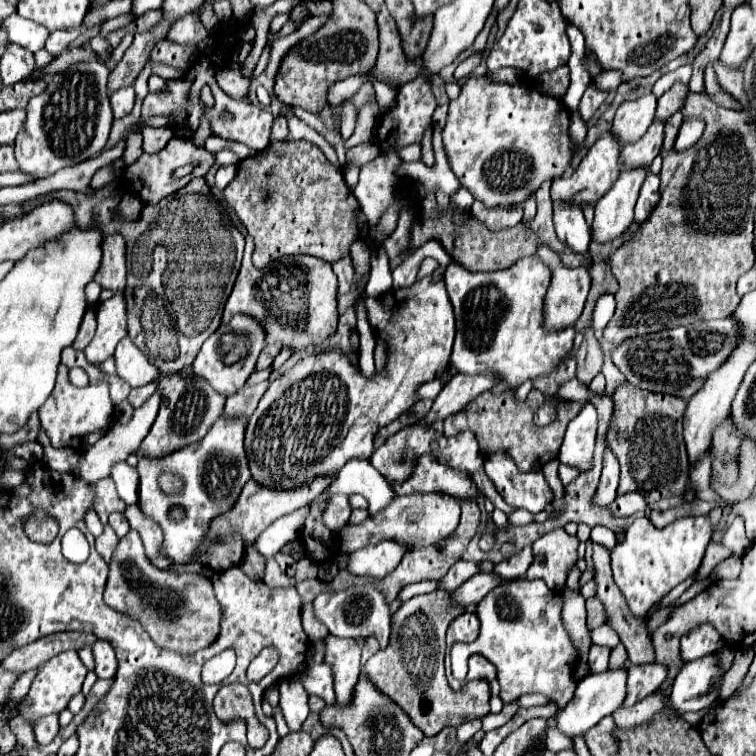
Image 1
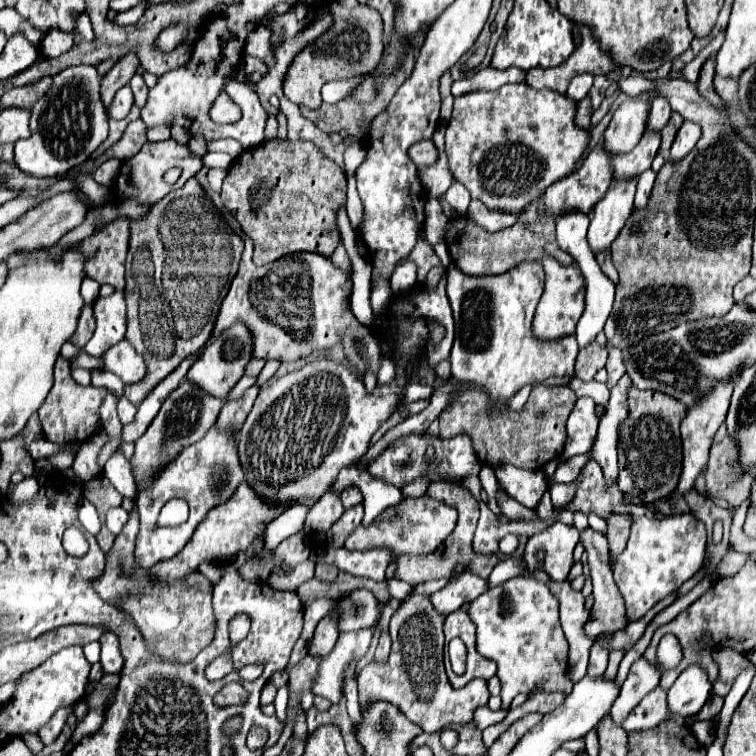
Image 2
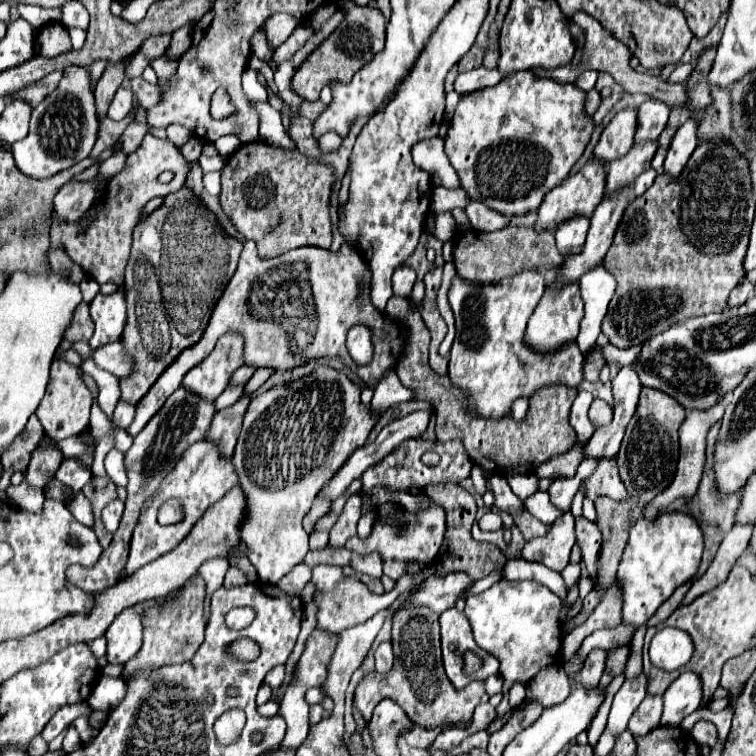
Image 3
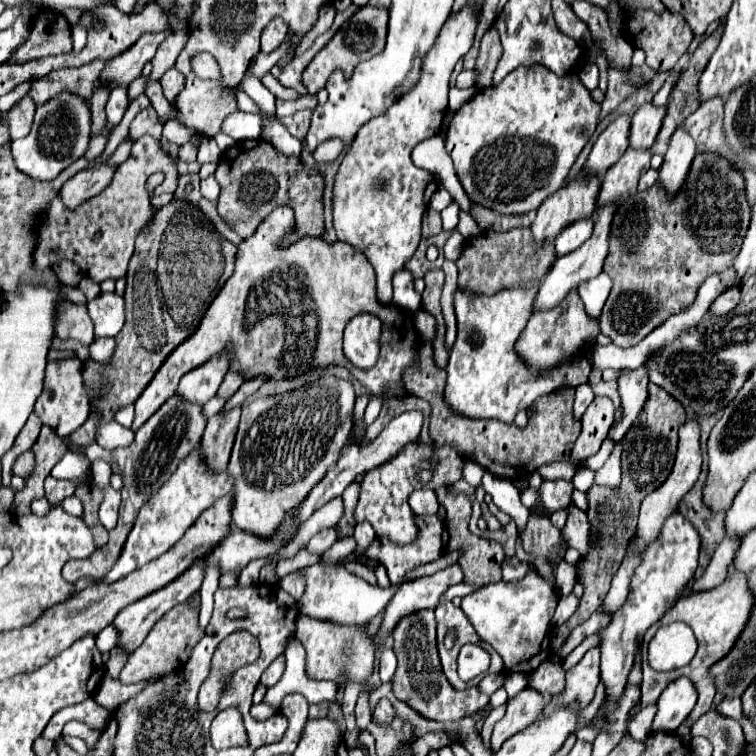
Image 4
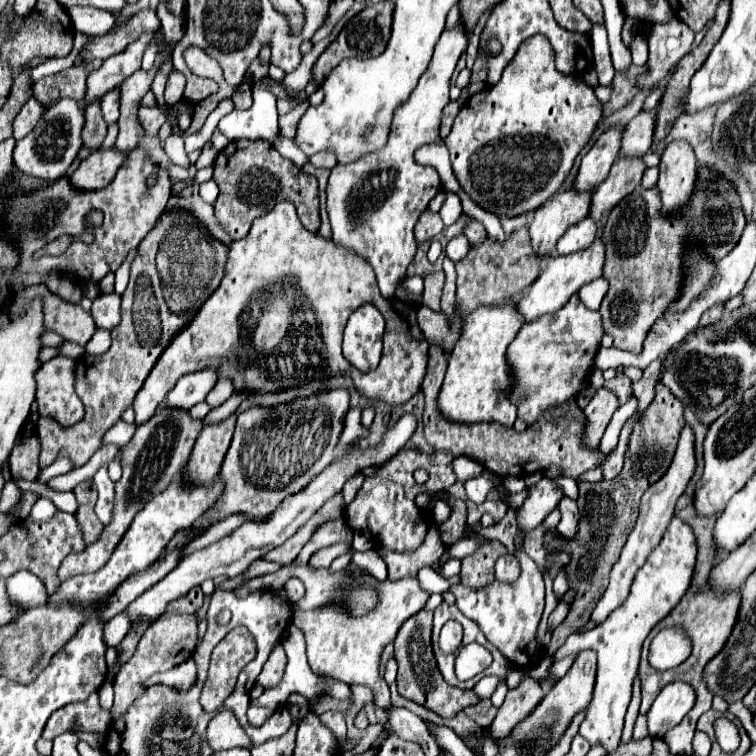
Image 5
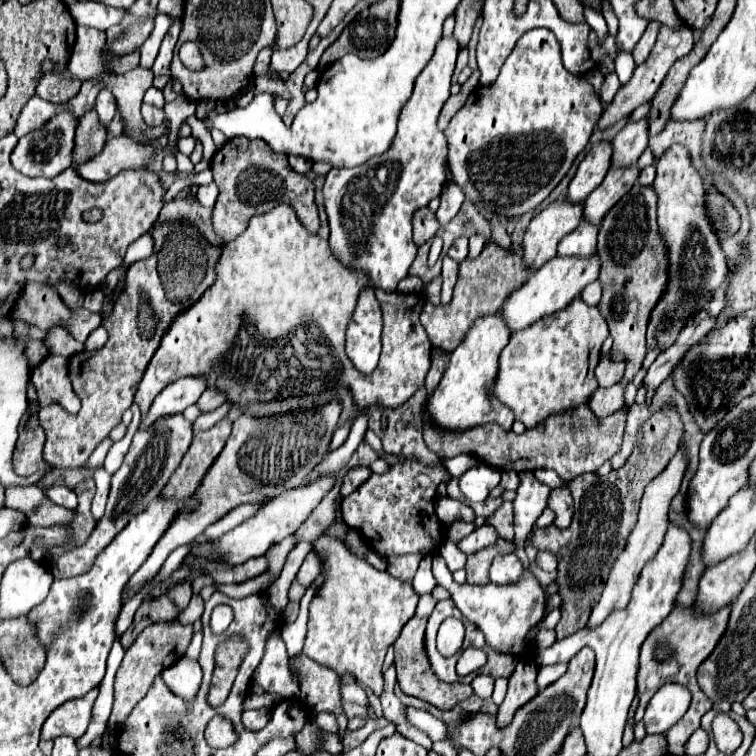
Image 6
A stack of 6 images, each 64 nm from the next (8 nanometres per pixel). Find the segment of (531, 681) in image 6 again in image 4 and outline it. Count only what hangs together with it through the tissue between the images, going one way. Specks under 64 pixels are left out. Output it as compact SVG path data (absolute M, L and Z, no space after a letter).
M526 686L522 692L518 692L514 698L510 698L506 702L504 718L500 722L496 722L496 726L494 726L492 750L496 752L496 748L500 748L500 744L504 740L508 740L508 736L514 736L516 732L530 726L544 710L544 704L546 704L544 696L530 686Z

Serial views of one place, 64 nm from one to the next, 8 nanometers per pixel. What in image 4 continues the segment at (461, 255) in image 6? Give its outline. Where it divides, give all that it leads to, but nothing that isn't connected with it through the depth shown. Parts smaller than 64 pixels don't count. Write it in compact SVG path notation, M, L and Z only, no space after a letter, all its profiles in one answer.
M455 230L443 248L445 258L455 262L462 254L462 248L464 248L464 237Z

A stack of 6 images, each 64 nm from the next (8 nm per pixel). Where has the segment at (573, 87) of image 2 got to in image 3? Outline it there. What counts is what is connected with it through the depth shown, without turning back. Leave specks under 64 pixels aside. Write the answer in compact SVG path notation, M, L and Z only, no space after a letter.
M586 70L586 72L582 72L578 78L576 78L576 86L578 88L582 88L584 92L588 92L588 90L592 90L594 86L596 86L596 78L598 78L598 72L594 72L594 70Z

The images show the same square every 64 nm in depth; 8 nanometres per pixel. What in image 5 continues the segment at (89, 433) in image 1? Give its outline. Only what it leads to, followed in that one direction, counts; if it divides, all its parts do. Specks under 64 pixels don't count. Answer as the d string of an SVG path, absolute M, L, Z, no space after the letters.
M56 356L36 372L36 400L42 416L52 416L70 426L84 416L84 406L74 392L74 360Z

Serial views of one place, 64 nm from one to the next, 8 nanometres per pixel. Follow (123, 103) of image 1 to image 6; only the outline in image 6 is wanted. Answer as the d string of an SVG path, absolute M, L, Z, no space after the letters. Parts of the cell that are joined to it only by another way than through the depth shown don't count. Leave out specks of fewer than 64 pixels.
M106 88L100 90L100 94L96 98L96 112L98 112L102 126L108 126L112 122L114 114L116 114L116 100L110 90L106 90Z

